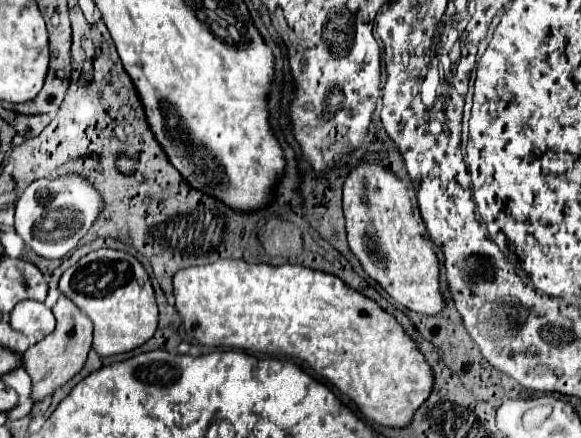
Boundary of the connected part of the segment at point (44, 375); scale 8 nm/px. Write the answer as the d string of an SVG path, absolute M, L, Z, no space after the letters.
M59 296L59 300L53 306L53 314L57 318L57 328L45 336L41 342L33 344L25 354L23 354L23 368L29 372L33 378L33 392L31 398L39 402L41 398L53 394L55 388L63 386L67 380L71 380L85 364L87 354L91 350L91 340L93 340L93 324L87 314L83 314L67 296Z

